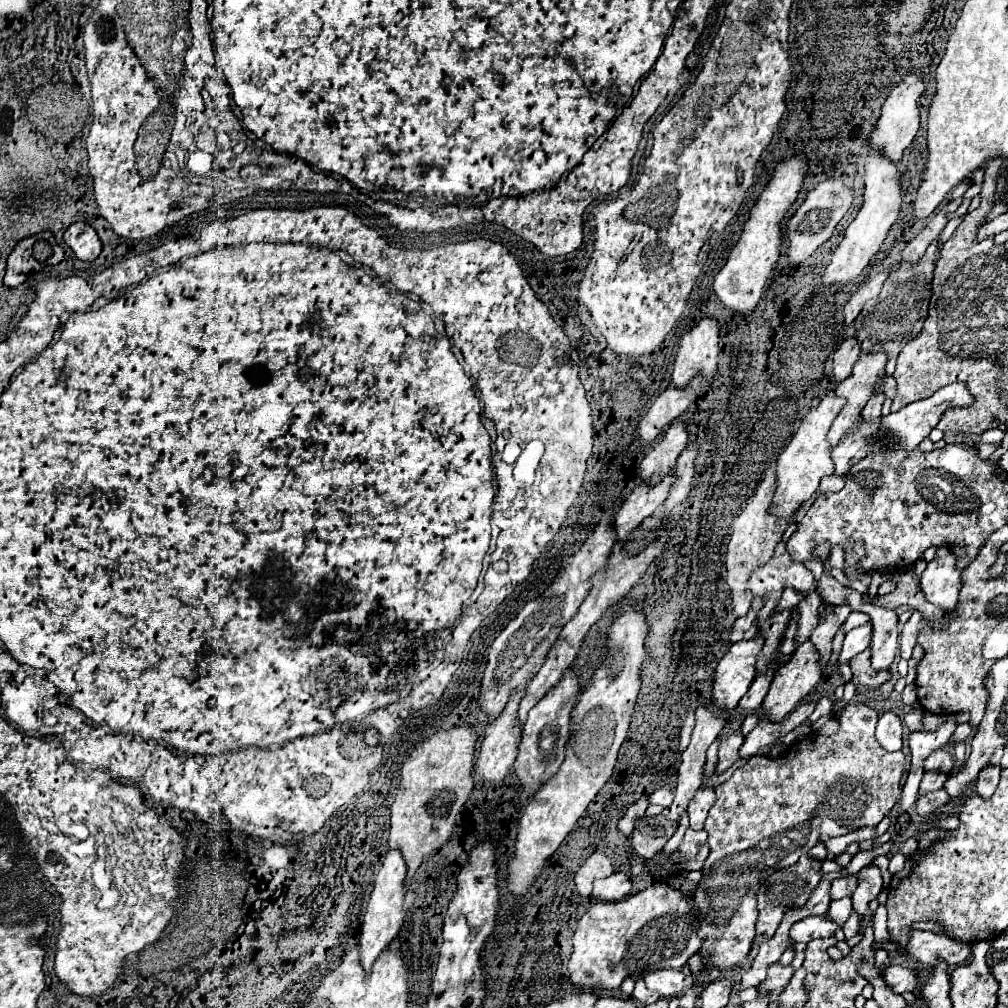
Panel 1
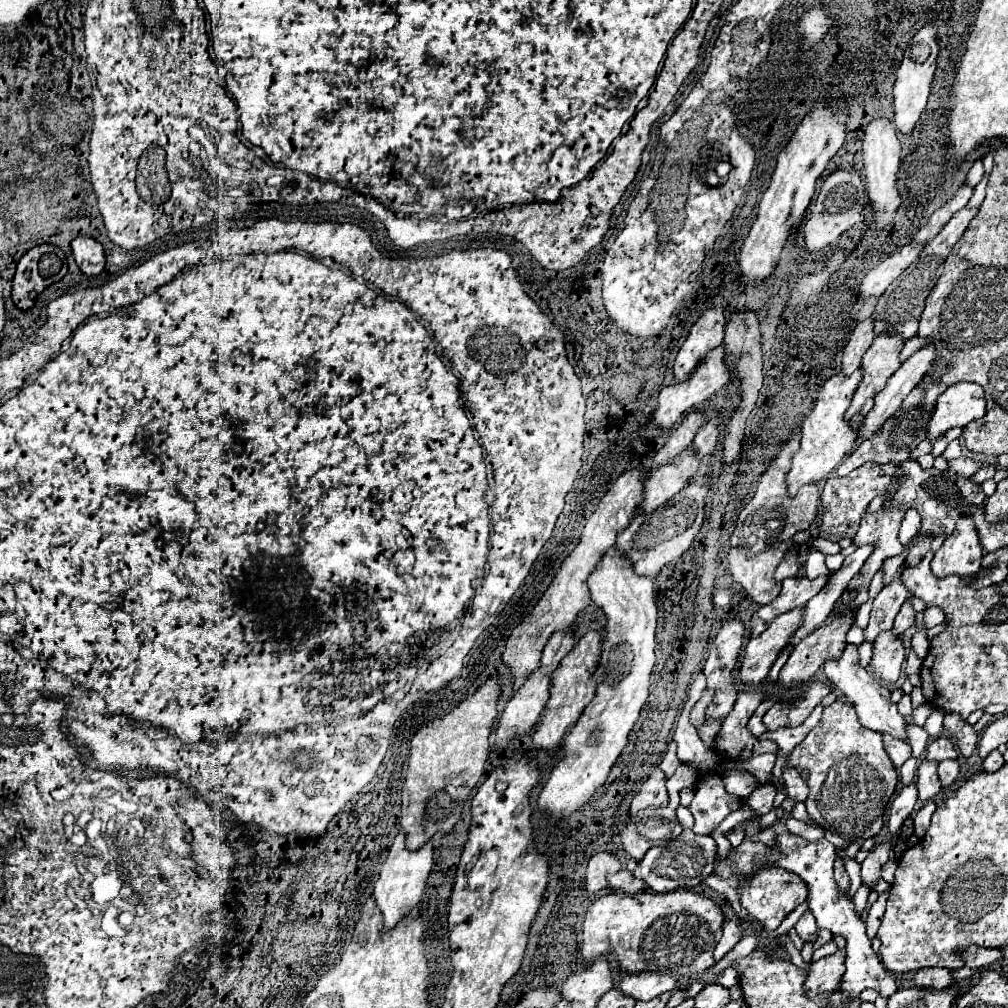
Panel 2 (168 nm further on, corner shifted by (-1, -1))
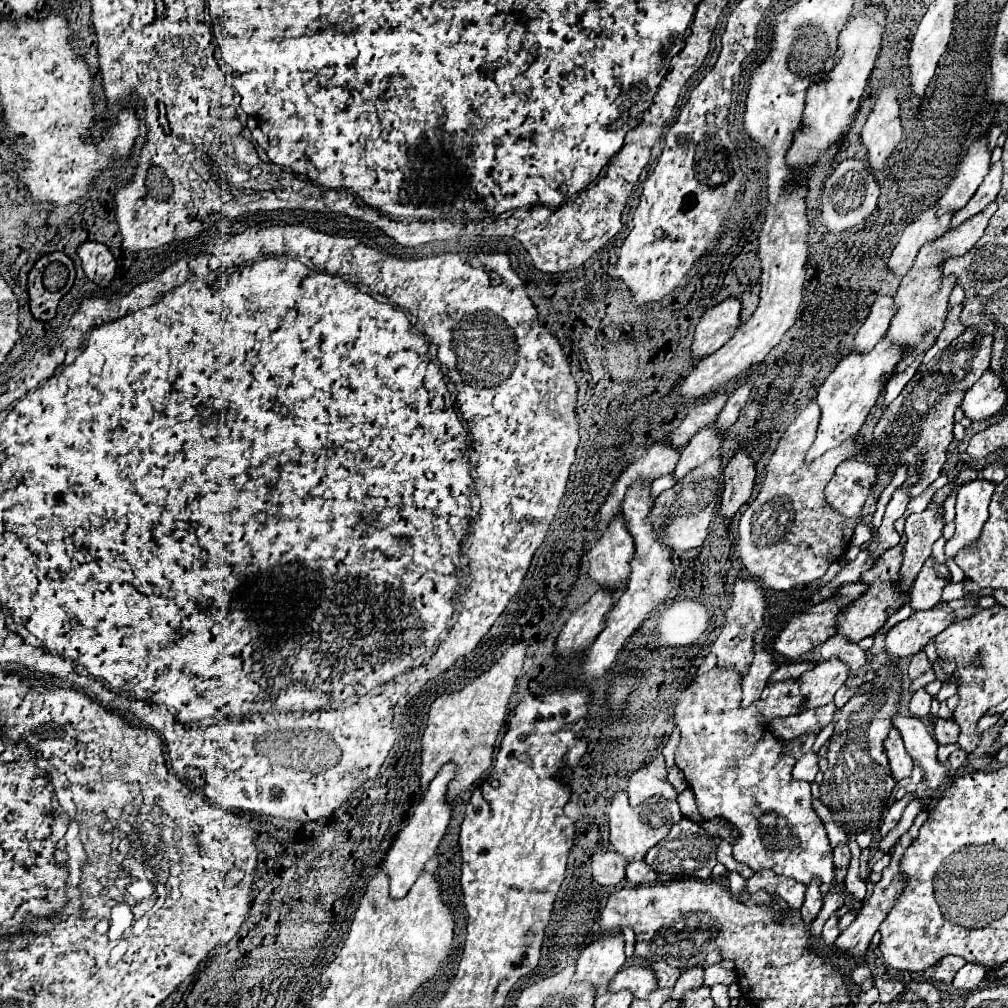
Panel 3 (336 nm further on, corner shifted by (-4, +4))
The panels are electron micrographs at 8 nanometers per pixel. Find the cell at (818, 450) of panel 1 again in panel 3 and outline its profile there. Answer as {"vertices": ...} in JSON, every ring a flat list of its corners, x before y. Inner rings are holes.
{"vertices":[[882,338,870,352,850,352,826,378,826,382,818,390,818,404,822,410,820,428,816,434,816,440,812,448,806,454,806,460,812,462,814,458,822,456,830,448,836,448,844,444,848,438,852,438,864,424,870,408,876,404,878,396,882,394,888,376,894,374,896,364,902,362,902,358,908,354,906,346,894,344,890,338]]}

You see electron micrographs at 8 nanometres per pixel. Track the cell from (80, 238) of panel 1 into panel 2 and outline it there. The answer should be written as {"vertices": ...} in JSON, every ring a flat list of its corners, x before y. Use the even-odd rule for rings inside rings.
{"vertices":[[79,235,71,241,73,257,85,275,99,275,105,267,105,253,99,241,87,235]]}

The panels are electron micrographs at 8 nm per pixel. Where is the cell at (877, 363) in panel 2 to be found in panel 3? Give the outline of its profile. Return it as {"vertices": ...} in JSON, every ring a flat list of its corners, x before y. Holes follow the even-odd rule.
{"vertices":[[992,202,988,204,982,212,974,214,970,220,966,220,964,224,950,228,944,236,940,236,934,242,928,242,926,246,920,248,918,256,916,256,916,266,910,268,902,280,900,280,900,288,894,296,896,304,898,304,898,312,892,318,892,324,888,328,888,338,896,340,898,344,916,344,916,340,920,338,920,332,924,332,924,328,932,328,932,332,928,332,928,336,924,336,924,340,920,340,920,348,916,348,916,352,912,352,912,356,908,356,908,360,904,360,904,364,900,364,900,368,896,368,896,372,902,372,906,366,912,364,912,360,916,360,920,354,924,354,936,340,938,332,944,328,944,320,948,314,948,298,952,288,956,286,956,276,946,276,942,274,942,266,948,258,956,258,956,256,964,256,984,234,990,216,996,212,998,204]]}

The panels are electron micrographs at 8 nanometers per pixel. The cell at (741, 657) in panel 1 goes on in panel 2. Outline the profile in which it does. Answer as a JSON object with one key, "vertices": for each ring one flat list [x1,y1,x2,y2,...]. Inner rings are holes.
{"vertices":[[801,609,781,613,759,637,749,639,743,655,743,665,739,669,739,679,743,685,753,687,765,679,769,665,773,665,773,657,777,657,777,653,785,647,789,633,797,629,797,621,801,621]]}

